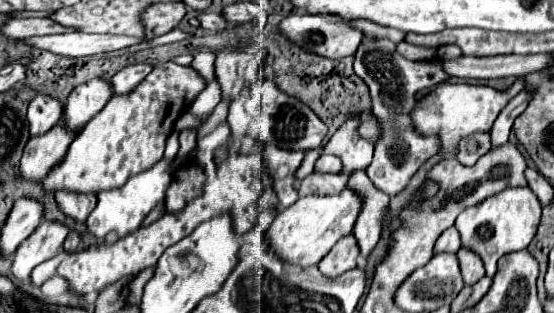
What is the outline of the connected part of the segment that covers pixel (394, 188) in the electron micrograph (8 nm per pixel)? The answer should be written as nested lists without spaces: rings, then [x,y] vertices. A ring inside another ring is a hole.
[[[364,37],[360,43],[354,55],[354,73],[368,85],[372,97],[370,111],[374,111],[374,117],[382,123],[382,131],[386,131],[386,139],[382,139],[382,143],[374,143],[374,159],[370,167],[366,167],[366,173],[376,189],[396,195],[406,187],[418,167],[428,161],[434,151],[438,151],[438,139],[434,139],[434,135],[424,137],[410,127],[410,111],[418,101],[416,95],[448,81],[450,75],[442,69],[442,59],[434,57],[430,61],[408,61],[396,51],[394,41],[374,37]]]

